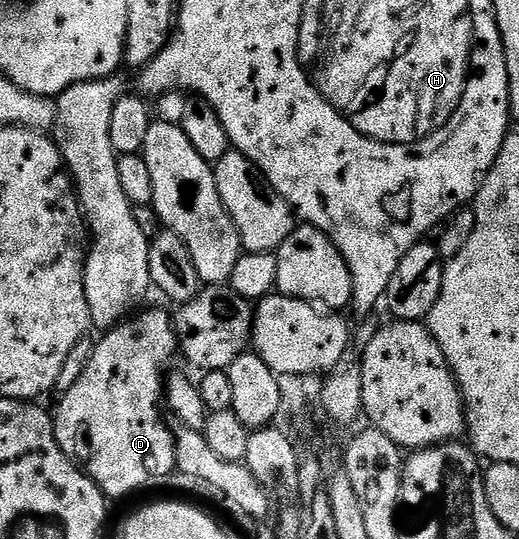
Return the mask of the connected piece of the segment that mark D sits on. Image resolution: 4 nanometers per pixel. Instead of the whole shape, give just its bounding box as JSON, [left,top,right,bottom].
[54,308,178,498]

